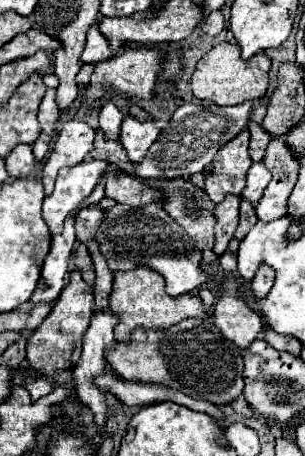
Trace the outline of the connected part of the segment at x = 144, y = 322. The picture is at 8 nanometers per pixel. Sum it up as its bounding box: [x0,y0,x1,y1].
[109,268,207,342]

